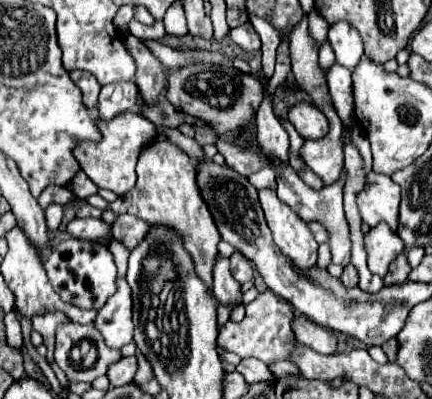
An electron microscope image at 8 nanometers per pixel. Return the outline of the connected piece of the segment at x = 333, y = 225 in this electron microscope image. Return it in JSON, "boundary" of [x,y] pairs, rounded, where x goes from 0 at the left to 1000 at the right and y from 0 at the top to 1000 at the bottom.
{"boundary":[[[632,396],[632,426],[641,431],[641,491],[655,511],[664,511],[669,521],[678,521],[678,531],[688,531],[688,541],[697,551],[715,556],[738,556],[743,566],[752,566],[757,591],[762,591],[762,617],[766,617],[766,637],[771,637],[771,662],[785,667],[803,667],[813,657],[813,576],[808,576],[808,556],[799,546],[799,526],[794,526],[794,466],[799,466],[799,446],[803,431],[794,426],[785,451],[775,451],[771,461],[743,471],[743,476],[720,476],[711,471],[711,461],[701,461],[701,451],[683,436],[678,421],[660,421],[650,416],[650,406],[641,396]]]}

